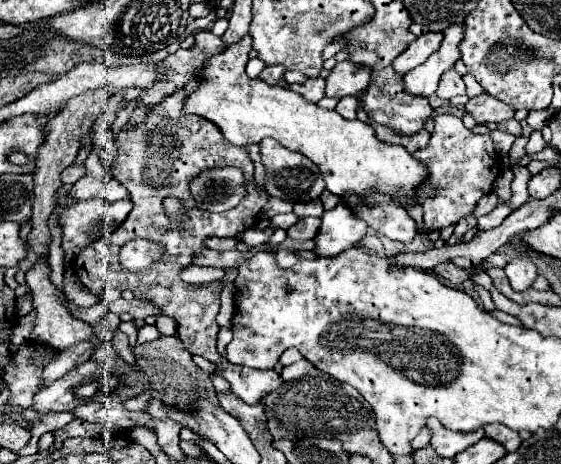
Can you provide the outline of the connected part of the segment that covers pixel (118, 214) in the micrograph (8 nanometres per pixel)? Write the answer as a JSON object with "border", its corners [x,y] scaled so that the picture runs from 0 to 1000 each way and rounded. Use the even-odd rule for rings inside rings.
{"border":[[[162,427],[162,431],[144,431],[134,435],[130,444],[123,444],[119,453],[112,453],[105,478],[112,487],[112,539],[116,539],[116,573],[127,573],[127,565],[134,560],[137,543],[152,530],[159,530],[162,522],[169,522],[180,509],[194,509],[234,457],[237,435],[230,427],[212,431],[212,435],[198,435],[191,440],[180,427]]]}

